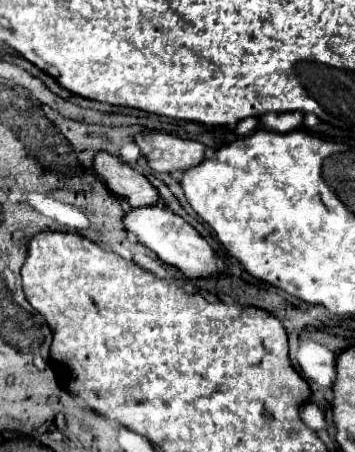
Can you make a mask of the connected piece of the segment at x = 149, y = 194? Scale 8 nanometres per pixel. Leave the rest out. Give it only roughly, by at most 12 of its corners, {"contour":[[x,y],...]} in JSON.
{"contour":[[108,152],[94,170],[130,208],[160,204],[148,178]]}

